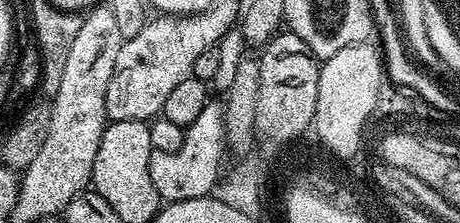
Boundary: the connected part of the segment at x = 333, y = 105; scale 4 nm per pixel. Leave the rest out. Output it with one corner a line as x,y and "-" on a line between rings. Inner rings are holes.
369,42
353,43
350,47
340,49
340,53
325,60
318,68
318,96
313,123
321,127
323,138
334,151
341,152
342,155
350,155
350,151
354,151
354,143
358,143
360,134
359,125
362,124
362,120
366,119
367,111
370,111
372,93
378,88
378,67
384,63
384,60
379,48
370,46

